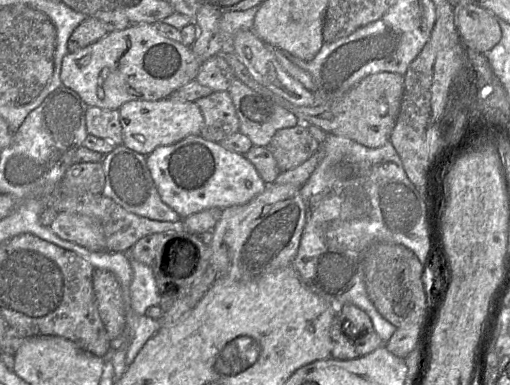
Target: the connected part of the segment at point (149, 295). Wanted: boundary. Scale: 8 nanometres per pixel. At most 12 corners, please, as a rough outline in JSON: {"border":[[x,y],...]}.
{"border":[[127,257],[133,270],[132,310],[146,314],[161,305],[152,269]]}

